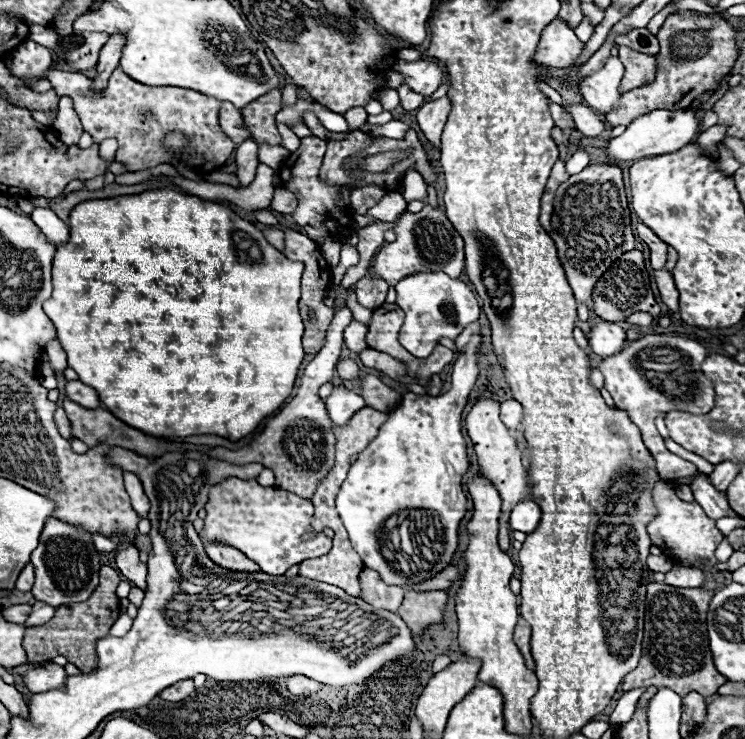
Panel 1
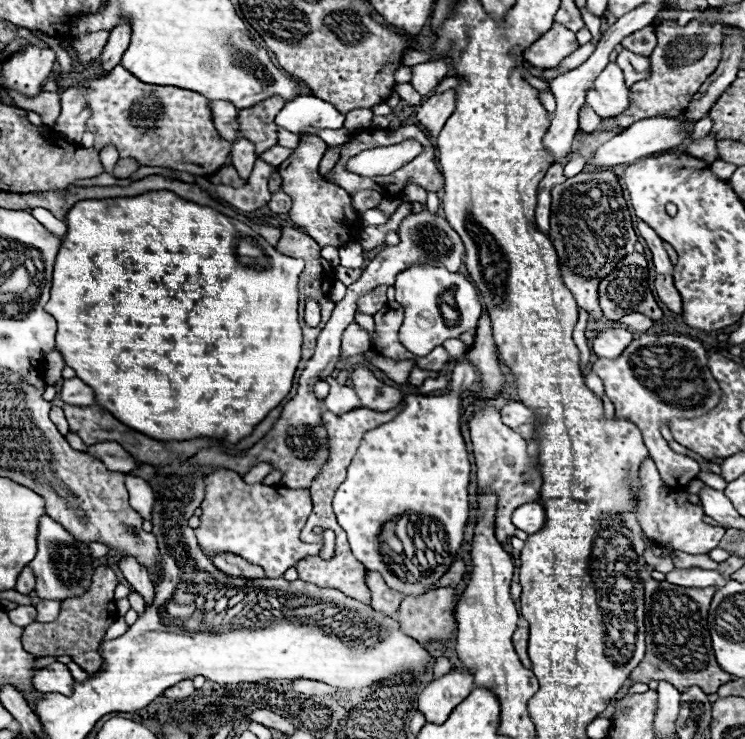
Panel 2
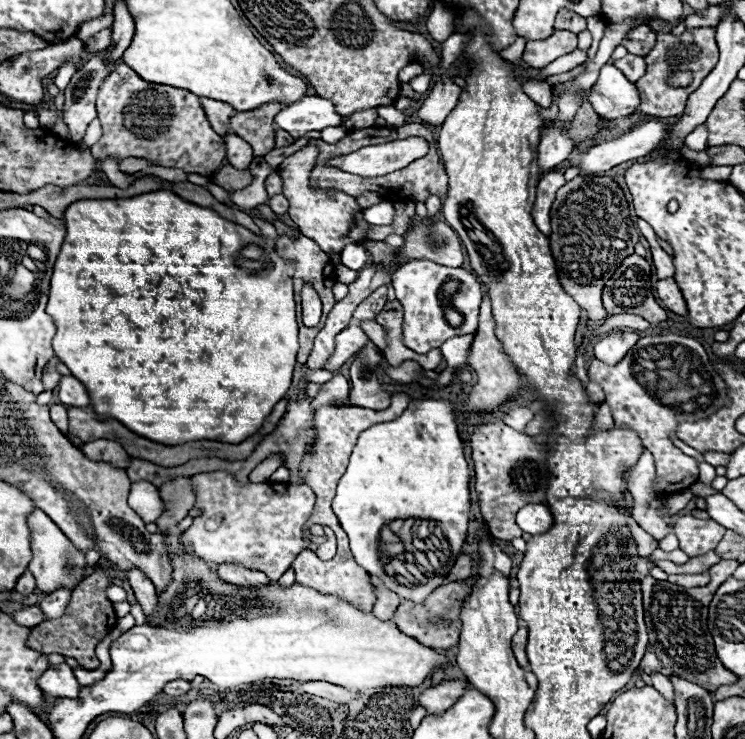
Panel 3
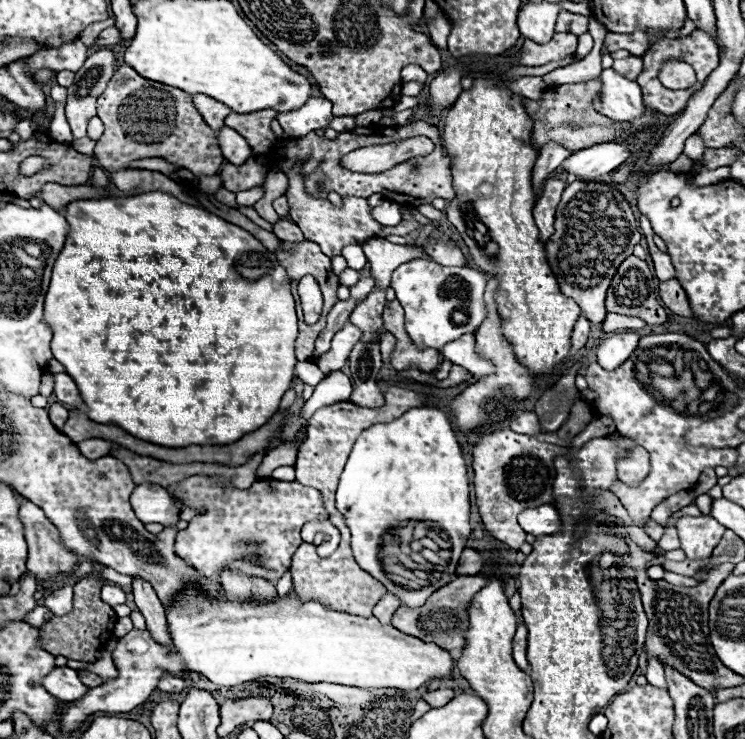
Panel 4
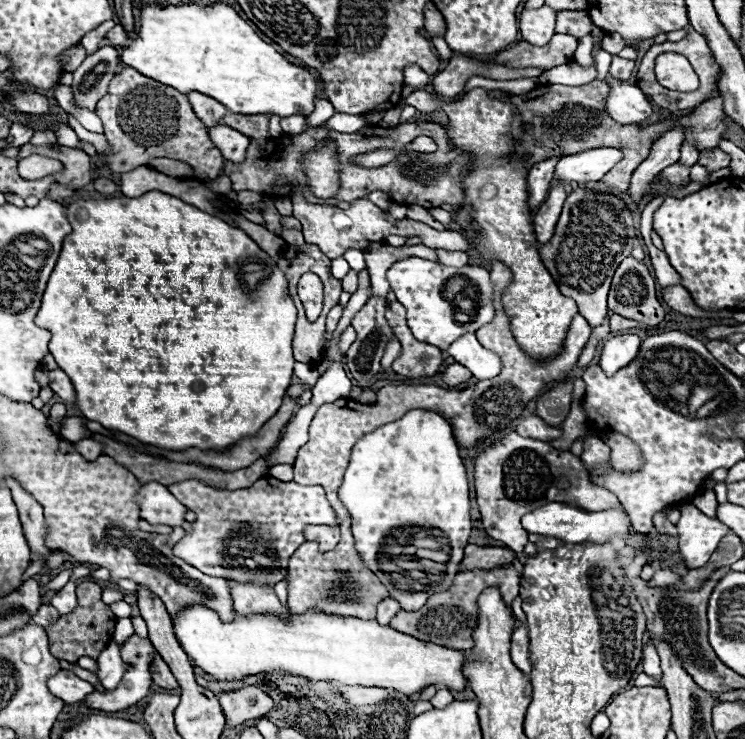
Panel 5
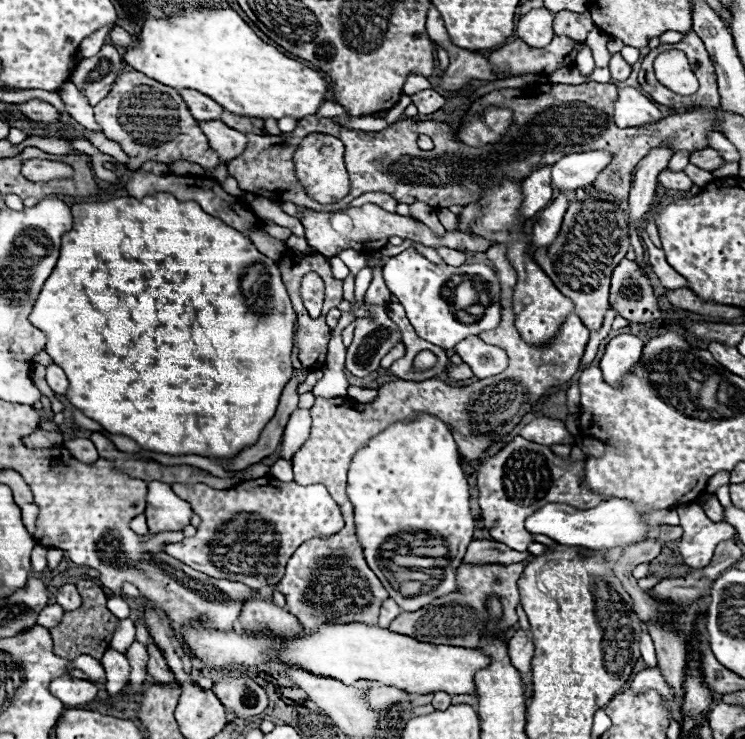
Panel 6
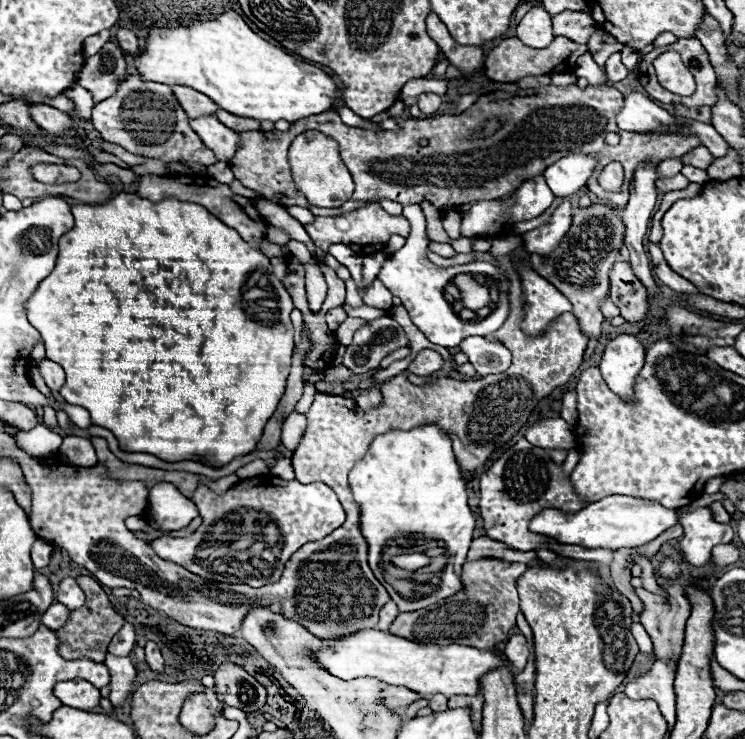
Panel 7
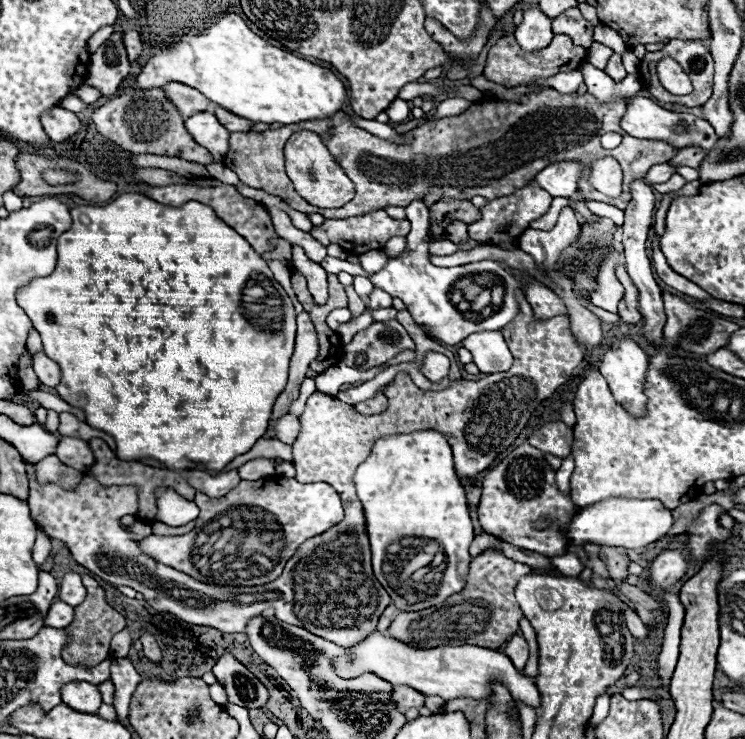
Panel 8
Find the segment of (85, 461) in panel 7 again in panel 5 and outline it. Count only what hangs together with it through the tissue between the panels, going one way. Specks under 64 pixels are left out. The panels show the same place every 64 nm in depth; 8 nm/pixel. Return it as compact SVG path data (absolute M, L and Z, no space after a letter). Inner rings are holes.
M84 438L84 440L74 442L74 448L88 462L94 462L102 454L102 446L96 440L92 440L92 438Z

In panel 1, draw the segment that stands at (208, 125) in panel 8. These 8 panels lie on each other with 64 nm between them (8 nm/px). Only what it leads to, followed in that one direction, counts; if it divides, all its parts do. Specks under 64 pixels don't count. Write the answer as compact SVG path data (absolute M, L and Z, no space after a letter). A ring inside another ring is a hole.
M244 140L236 148L236 174L242 182L242 186L248 186L256 176L258 166L258 144L254 140Z

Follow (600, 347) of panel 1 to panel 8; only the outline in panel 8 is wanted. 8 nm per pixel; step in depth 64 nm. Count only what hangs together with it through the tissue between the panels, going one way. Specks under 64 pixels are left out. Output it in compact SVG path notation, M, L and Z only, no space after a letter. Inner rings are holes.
M622 338L618 342L612 344L612 348L604 354L604 360L600 364L600 374L606 378L610 390L612 390L612 396L614 400L626 408L626 412L630 412L630 416L634 418L642 418L646 416L646 394L644 394L644 378L646 378L646 370L648 370L648 356L644 354L644 350L628 340L628 338Z

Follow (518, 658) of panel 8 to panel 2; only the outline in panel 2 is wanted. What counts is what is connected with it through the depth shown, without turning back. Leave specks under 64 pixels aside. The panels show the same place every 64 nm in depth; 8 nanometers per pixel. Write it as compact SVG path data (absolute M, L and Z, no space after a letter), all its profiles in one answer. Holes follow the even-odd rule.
M524 618L518 620L518 628L514 632L514 650L520 658L520 662L526 666L526 668L532 668L530 660L528 660L528 654L526 654L526 648L528 648L528 622Z

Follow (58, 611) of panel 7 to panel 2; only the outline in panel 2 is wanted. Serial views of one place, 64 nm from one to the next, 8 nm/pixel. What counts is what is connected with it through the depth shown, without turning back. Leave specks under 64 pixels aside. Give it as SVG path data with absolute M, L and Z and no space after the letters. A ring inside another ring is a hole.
M18 606L14 610L8 612L10 620L16 624L16 626L28 626L34 622L34 616L36 616L36 608L34 606Z

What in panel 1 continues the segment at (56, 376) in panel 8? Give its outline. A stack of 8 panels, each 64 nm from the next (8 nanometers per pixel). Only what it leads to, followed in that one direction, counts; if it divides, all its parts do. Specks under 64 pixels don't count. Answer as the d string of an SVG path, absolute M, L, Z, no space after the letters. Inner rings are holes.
M70 380L70 382L66 382L66 388L64 388L66 392L66 398L70 398L70 400L74 400L76 404L82 404L82 406L86 406L86 408L98 408L100 406L100 400L98 400L98 394L96 394L96 390L94 388L90 388L90 386L86 386L86 384L82 384L80 380Z

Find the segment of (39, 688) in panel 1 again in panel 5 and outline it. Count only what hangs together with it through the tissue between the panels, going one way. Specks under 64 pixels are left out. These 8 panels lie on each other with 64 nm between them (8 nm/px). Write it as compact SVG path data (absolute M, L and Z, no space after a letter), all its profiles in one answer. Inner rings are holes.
M60 670L56 676L52 676L48 680L48 688L56 698L64 700L66 704L82 702L90 692L94 692L94 686L90 682L80 680L76 674L68 670Z

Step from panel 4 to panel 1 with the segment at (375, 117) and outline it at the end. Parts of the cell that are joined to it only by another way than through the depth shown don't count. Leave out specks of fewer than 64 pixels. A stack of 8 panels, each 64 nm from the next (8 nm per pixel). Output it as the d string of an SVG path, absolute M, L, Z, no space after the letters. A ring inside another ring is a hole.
M356 107L348 110L344 115L350 130L358 130L363 126L368 119L368 113L364 107Z

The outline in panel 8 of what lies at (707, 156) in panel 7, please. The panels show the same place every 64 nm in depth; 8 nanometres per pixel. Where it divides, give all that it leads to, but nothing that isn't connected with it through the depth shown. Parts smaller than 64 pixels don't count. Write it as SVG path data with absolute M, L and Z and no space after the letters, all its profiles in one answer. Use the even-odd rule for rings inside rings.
M686 148L686 150L678 150L676 156L672 160L668 160L670 166L678 168L678 166L690 166L690 168L698 168L700 162L704 160L706 152L702 148Z

